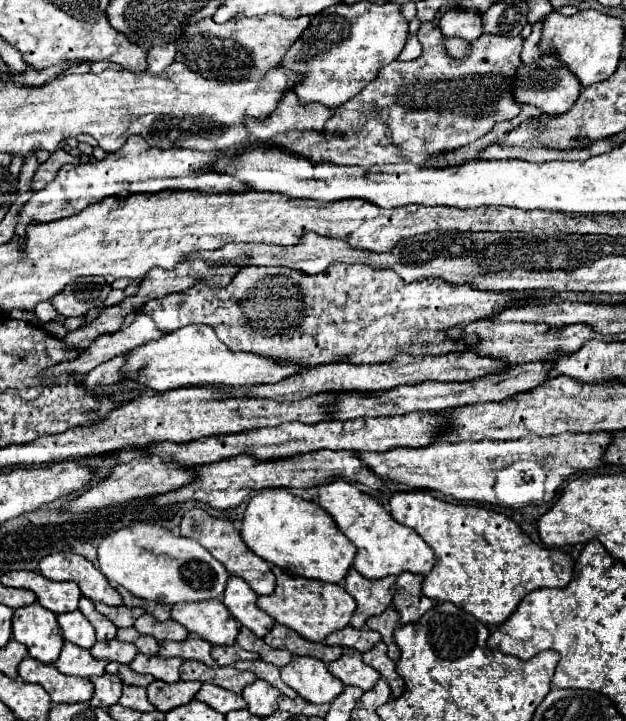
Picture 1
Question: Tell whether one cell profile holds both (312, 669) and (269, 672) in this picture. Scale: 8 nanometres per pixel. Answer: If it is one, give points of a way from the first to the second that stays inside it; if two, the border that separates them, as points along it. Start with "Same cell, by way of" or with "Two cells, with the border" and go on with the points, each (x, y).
Two cells, with the border (281, 669), (280, 674), (282, 680), (288, 686), (290, 686), (292, 690), (295, 690), (299, 695)

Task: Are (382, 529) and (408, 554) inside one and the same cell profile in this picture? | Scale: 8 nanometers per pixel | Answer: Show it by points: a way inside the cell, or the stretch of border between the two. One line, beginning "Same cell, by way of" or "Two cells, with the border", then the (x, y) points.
Same cell, by way of (395, 540)

